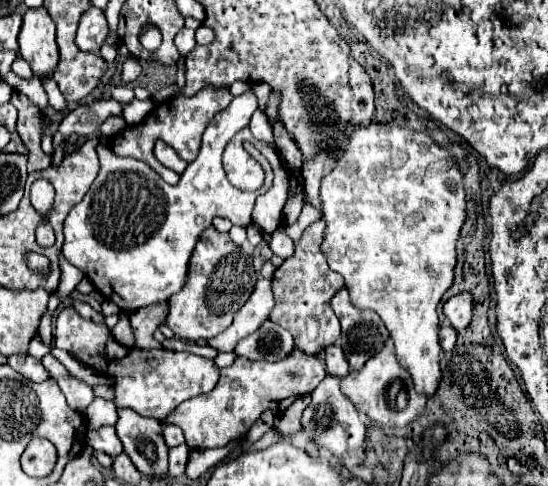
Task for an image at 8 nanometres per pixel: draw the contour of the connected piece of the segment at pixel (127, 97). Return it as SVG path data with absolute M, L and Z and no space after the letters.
M115 86L111 87L112 98L116 99L119 103L129 103L134 97L134 91L128 86Z

